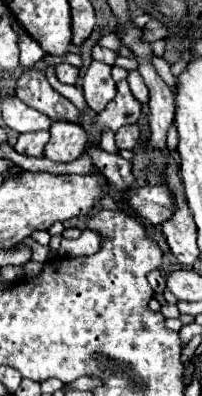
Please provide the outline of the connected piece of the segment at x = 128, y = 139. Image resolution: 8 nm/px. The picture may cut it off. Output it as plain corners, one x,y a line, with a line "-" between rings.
124,126
122,130
116,132
116,146
118,148
128,148
132,150
138,142
138,126

